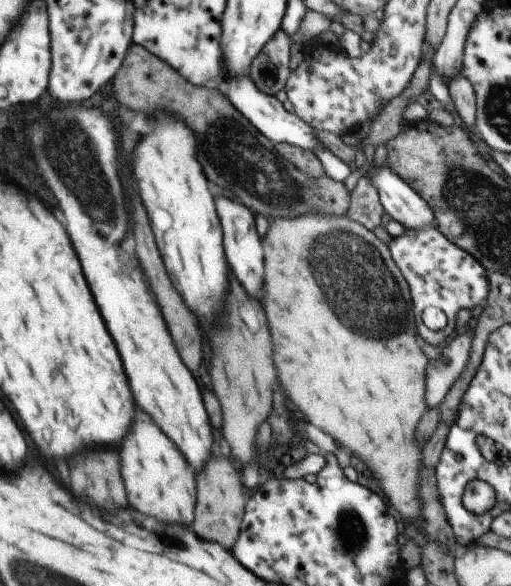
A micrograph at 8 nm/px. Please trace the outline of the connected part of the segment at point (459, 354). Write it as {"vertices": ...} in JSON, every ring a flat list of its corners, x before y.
{"vertices":[[464,332,456,335,449,344,441,349,440,358,428,360,427,401,428,407,438,408,450,391,452,384,463,373,470,357,471,341,474,333]]}

